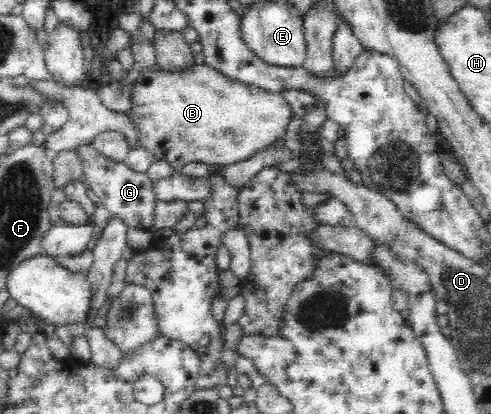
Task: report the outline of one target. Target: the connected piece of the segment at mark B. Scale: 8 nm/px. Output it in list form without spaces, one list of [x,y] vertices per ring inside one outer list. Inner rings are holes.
[[[195,64],[184,72],[161,72],[157,65],[140,73],[133,91],[133,108],[126,114],[139,128],[139,145],[148,149],[156,160],[168,161],[177,171],[191,162],[231,165],[251,157],[273,143],[283,141],[287,125],[295,117],[280,93],[258,89],[229,79],[207,64]]]

